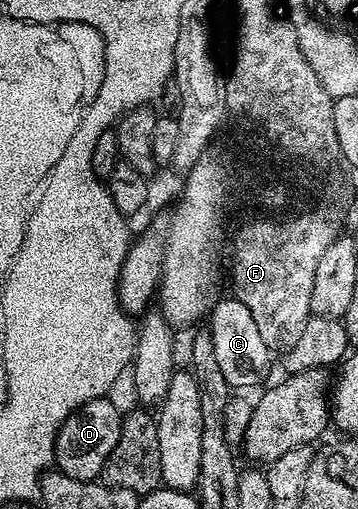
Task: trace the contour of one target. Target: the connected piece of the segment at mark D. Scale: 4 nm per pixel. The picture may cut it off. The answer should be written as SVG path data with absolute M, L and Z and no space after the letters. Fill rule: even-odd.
M107 397L90 399L63 422L55 438L54 466L77 481L98 480L109 453L113 453L113 445L117 445L117 437L121 437L123 415L109 400Z

